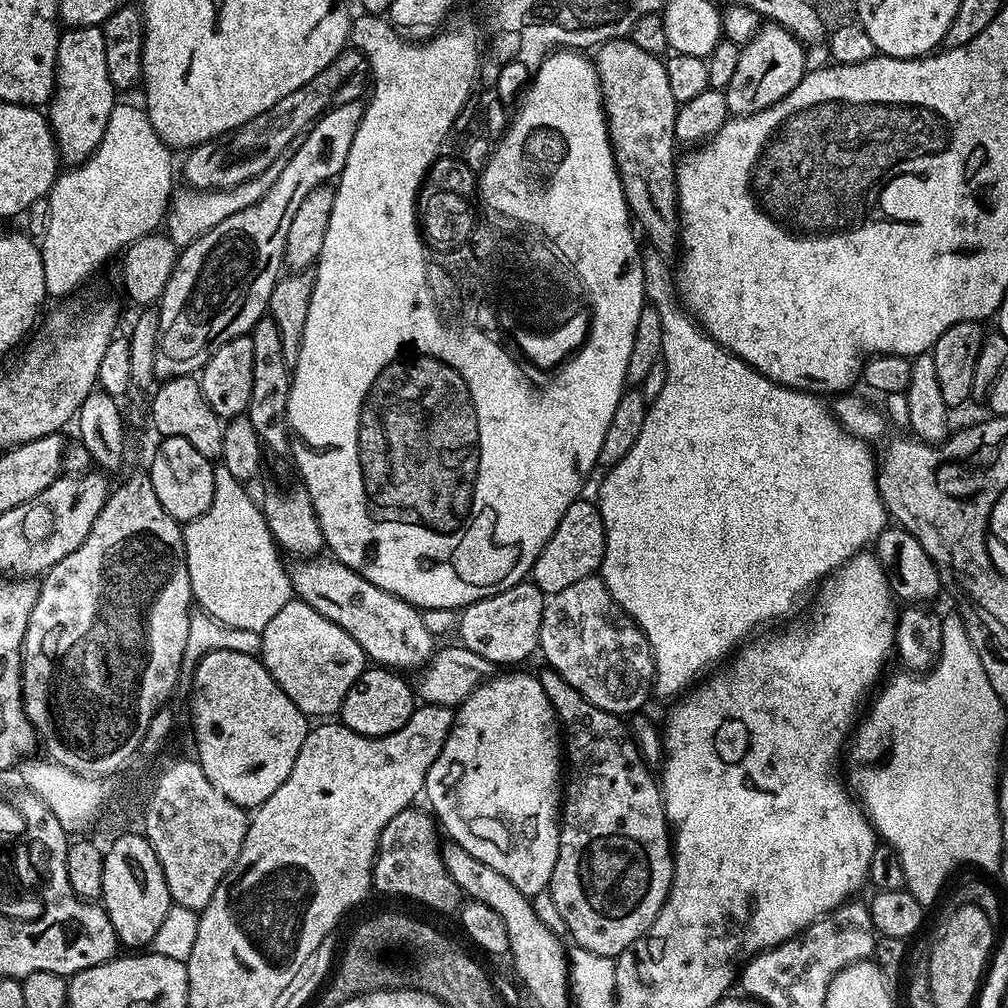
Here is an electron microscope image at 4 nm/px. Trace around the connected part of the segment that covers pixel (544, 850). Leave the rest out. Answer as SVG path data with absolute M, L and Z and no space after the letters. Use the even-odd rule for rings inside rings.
M504 676L499 678L481 682L459 705L452 721L448 741L442 746L438 758L434 758L434 766L430 766L430 770L426 774L423 795L428 796L437 818L440 819L441 826L448 831L447 839L451 843L462 846L462 850L466 850L466 854L474 854L474 858L478 858L478 862L482 862L486 866L490 866L490 870L496 870L498 874L502 874L502 878L509 880L522 895L531 898L545 891L551 885L554 862L558 862L558 850L560 849L558 817L562 812L562 728L556 719L556 712L552 708L553 697L544 693L543 686L534 677Z

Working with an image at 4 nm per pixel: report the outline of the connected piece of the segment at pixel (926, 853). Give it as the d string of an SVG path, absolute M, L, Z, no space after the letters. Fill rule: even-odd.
M954 620L954 622L945 621L941 623L940 629L942 630L942 646L940 647L940 659L932 665L931 669L925 671L923 674L913 674L908 670L900 670L896 677L889 680L888 685L883 685L882 691L885 694L883 702L883 711L889 713L895 725L896 732L896 748L895 756L892 756L892 764L888 764L885 768L880 768L880 772L868 772L868 776L864 776L864 780L860 779L860 793L858 794L859 803L862 805L862 811L869 824L872 825L877 837L887 847L892 848L898 854L898 858L902 862L902 870L904 871L904 883L906 891L914 898L918 898L918 902L925 906L931 906L936 899L940 896L940 887L948 880L948 875L951 874L955 868L960 868L963 864L977 864L980 868L985 868L986 871L995 873L1000 867L1000 858L1002 856L1002 826L1000 825L1000 807L998 806L998 798L996 797L998 791L998 763L996 759L1000 756L1000 738L1004 732L1004 712L1006 712L1005 705L1001 704L1000 696L994 694L994 686L990 686L990 678L986 678L986 670L982 666L982 658L978 658L978 650L974 650L974 642L970 642L970 634L966 634L966 626L963 621Z

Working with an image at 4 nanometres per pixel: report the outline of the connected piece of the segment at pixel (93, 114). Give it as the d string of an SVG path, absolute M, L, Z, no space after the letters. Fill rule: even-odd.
M65 27L56 43L56 91L46 115L59 155L63 159L65 156L69 165L83 163L100 144L112 107L117 103L118 92L107 74L103 27Z

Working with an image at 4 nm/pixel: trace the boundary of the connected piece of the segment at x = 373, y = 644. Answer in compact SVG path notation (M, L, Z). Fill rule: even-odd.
M314 558L301 563L304 565L294 572L293 593L318 610L318 614L342 626L342 630L346 630L346 634L362 646L365 657L373 665L389 670L423 669L434 655L434 637L426 626L422 626L420 612L399 596L391 596L335 559L322 559Z

